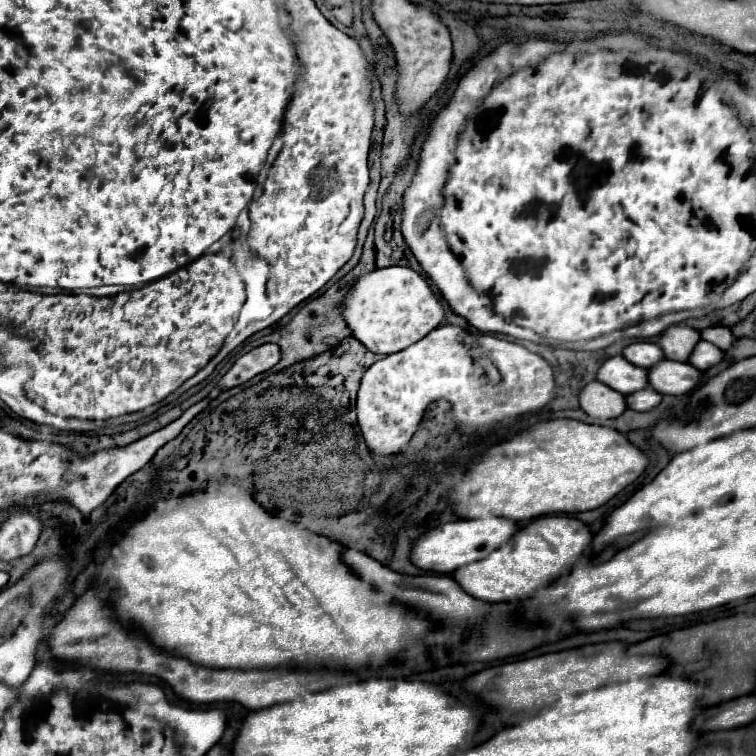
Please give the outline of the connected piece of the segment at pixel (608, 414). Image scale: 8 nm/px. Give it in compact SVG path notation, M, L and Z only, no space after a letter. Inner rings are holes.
M591 381L579 391L579 405L595 419L615 419L627 409L625 397L599 381Z

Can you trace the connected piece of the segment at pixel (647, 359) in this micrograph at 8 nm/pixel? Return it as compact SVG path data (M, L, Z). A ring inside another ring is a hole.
M635 341L631 345L627 345L623 349L623 357L637 365L637 367L651 367L655 363L659 363L663 359L663 353L661 353L661 347L657 343L649 343L649 341Z

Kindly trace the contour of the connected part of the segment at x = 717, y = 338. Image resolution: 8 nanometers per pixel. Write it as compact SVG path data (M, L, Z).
M723 325L703 329L701 331L701 339L709 341L709 343L715 343L715 347L721 347L721 351L727 351L733 345L733 341L735 341L731 331L729 331L729 327L723 327Z

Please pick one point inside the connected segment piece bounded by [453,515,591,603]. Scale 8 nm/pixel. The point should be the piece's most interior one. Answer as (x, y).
(546, 547)

